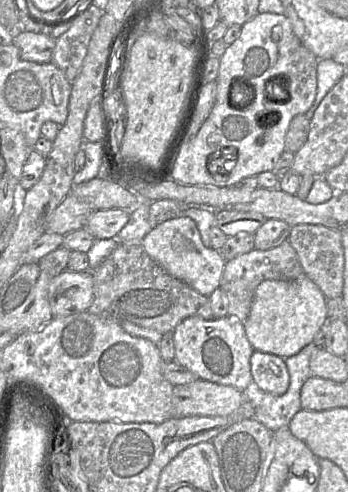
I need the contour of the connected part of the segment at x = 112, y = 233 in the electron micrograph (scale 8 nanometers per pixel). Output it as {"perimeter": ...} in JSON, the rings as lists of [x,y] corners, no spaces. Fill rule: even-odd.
{"perimeter":[[[121,208],[92,211],[85,228],[95,239],[115,238],[129,221],[129,212]]]}

